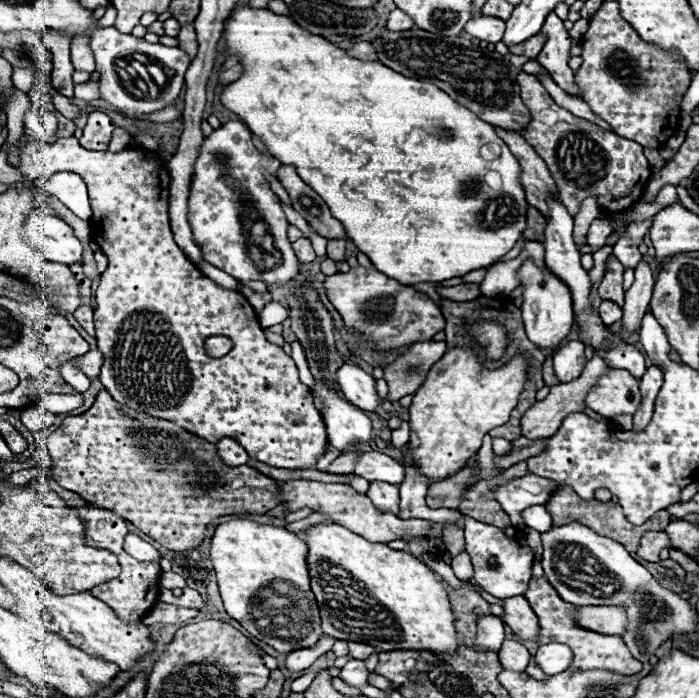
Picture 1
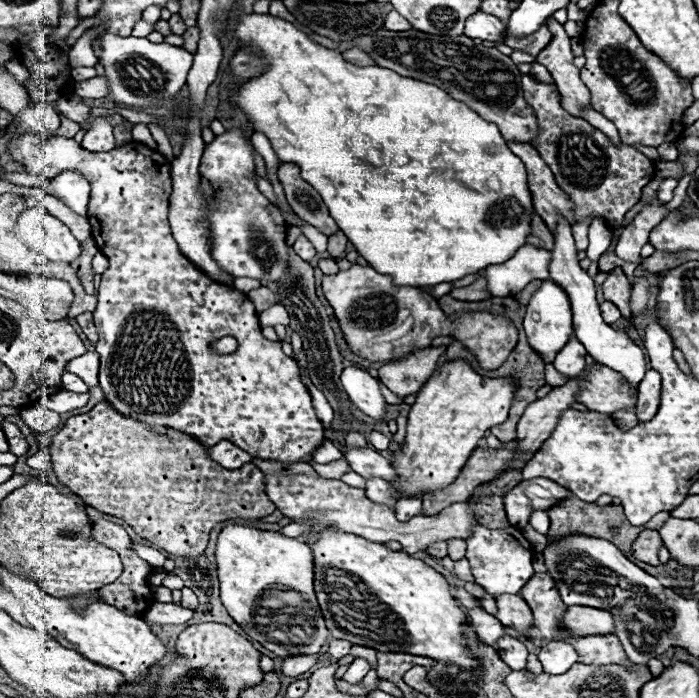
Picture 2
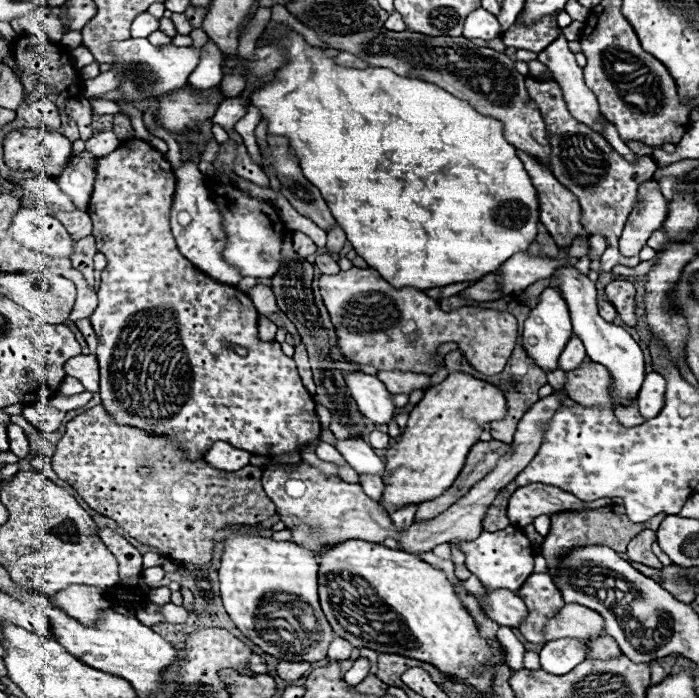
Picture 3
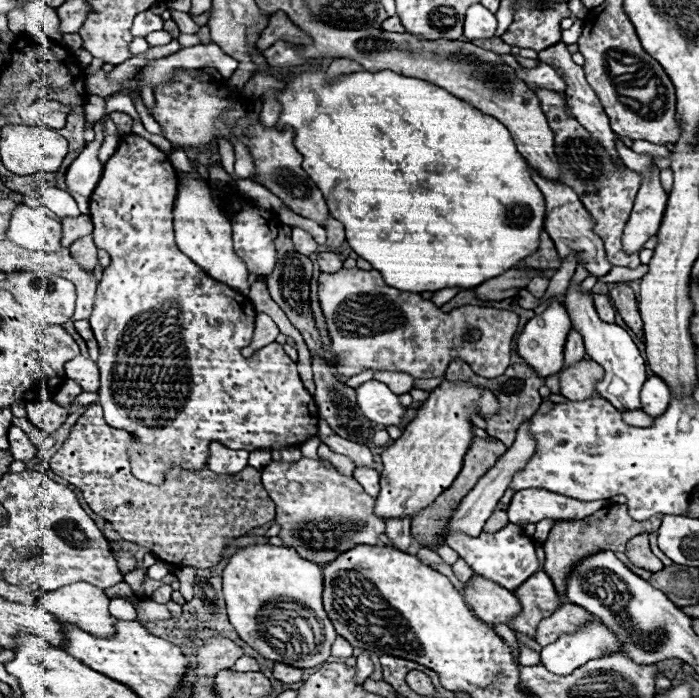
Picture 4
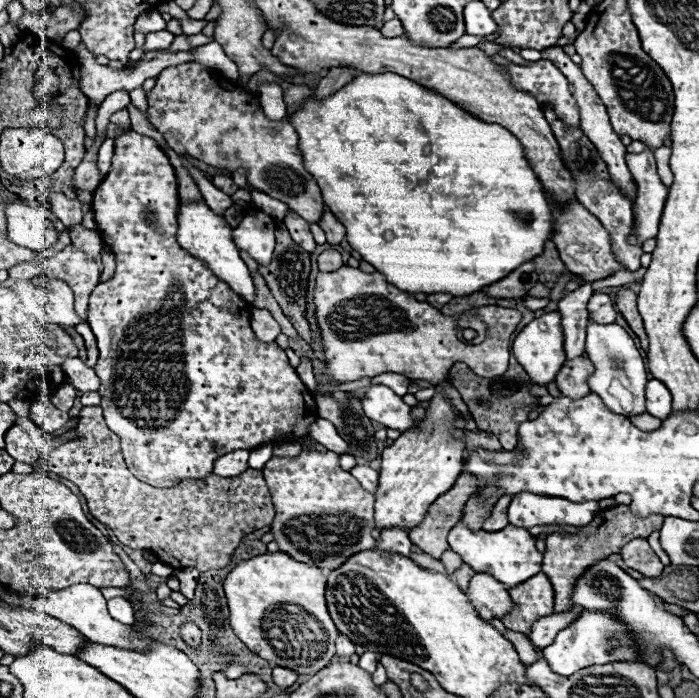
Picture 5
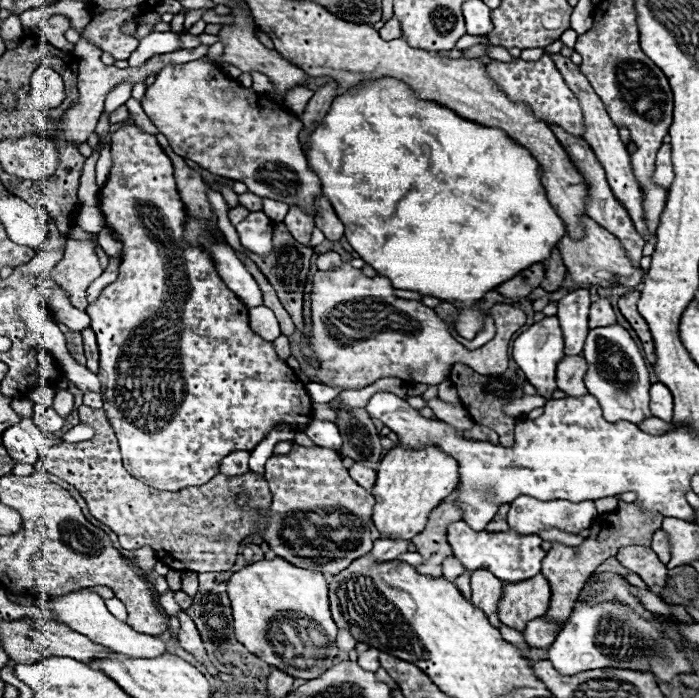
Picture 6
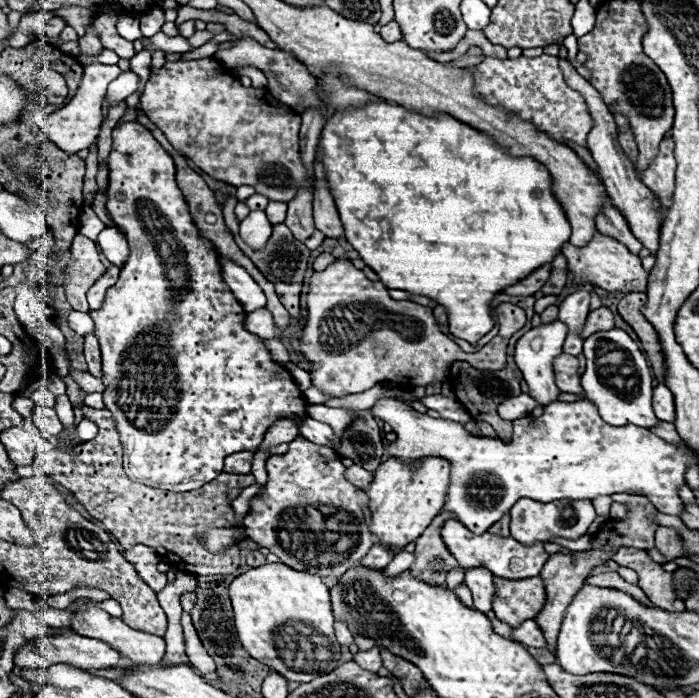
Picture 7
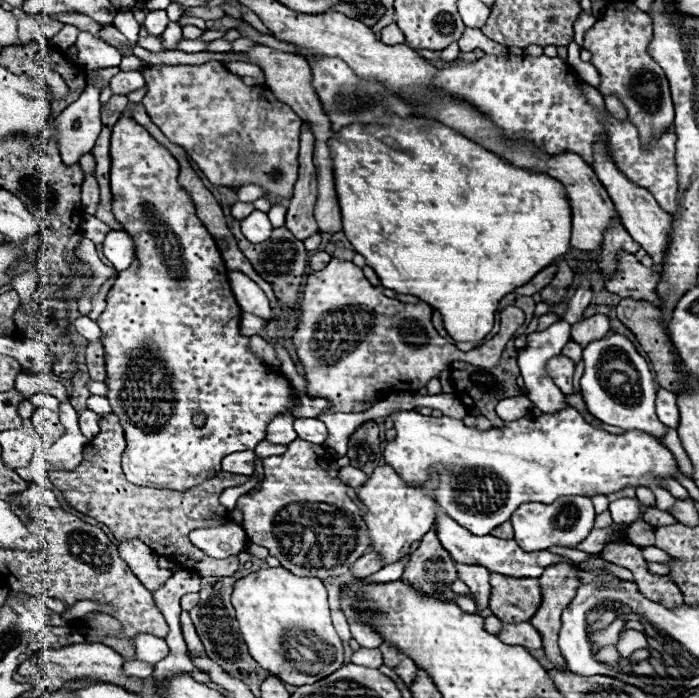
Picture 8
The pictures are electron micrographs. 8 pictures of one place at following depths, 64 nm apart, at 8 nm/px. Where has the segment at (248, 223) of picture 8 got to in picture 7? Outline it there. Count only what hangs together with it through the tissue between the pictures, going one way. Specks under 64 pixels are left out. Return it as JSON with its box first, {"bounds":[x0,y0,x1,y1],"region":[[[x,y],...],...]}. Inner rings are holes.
{"bounds":[240,210,272,248],"region":[[[260,210],[250,212],[240,222],[240,236],[252,248],[262,248],[268,242],[270,234],[272,234],[272,224],[268,222],[266,214],[260,212]]]}

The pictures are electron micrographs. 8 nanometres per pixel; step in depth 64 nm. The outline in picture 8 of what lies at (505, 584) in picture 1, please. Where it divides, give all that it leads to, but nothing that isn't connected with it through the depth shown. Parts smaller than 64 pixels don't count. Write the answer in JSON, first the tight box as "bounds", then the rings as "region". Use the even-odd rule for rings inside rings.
{"bounds":[436,512,562,578],"region":[[[444,512],[436,514],[436,534],[440,544],[444,546],[444,550],[460,564],[476,564],[476,566],[486,566],[492,572],[504,574],[504,576],[512,576],[512,578],[540,578],[544,568],[558,564],[562,560],[562,556],[552,554],[552,552],[524,552],[514,540],[502,540],[496,536],[472,536],[466,528],[460,528],[460,524],[456,524],[450,516],[446,516]]]}

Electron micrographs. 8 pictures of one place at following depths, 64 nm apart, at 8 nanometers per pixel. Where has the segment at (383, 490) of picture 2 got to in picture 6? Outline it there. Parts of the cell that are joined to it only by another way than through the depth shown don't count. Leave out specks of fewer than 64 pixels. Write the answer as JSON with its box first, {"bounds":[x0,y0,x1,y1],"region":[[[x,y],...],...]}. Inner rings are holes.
{"bounds":[350,464,376,490],"region":[[[354,464],[350,468],[350,476],[352,476],[352,480],[356,480],[356,484],[360,484],[366,490],[372,490],[372,486],[376,482],[376,470],[366,468],[362,464]]]}

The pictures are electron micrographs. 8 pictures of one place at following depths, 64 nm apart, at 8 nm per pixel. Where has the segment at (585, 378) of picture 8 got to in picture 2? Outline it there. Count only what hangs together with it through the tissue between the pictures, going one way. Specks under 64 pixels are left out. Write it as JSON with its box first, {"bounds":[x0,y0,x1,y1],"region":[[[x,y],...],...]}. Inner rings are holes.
{"bounds":[550,218,646,386],"region":[[[564,218],[558,222],[558,230],[554,234],[554,250],[550,254],[552,254],[550,280],[556,280],[556,284],[560,284],[560,288],[564,288],[564,292],[570,298],[576,338],[586,346],[586,350],[594,358],[594,362],[604,364],[604,366],[620,372],[620,376],[624,376],[624,380],[628,380],[628,384],[636,384],[638,386],[640,380],[646,374],[644,352],[642,352],[642,348],[636,342],[632,342],[628,338],[628,334],[624,330],[616,330],[616,328],[612,328],[610,324],[606,324],[602,320],[600,310],[598,310],[598,302],[596,302],[594,280],[578,266],[572,230],[570,230],[570,226],[568,226],[568,222]]]}

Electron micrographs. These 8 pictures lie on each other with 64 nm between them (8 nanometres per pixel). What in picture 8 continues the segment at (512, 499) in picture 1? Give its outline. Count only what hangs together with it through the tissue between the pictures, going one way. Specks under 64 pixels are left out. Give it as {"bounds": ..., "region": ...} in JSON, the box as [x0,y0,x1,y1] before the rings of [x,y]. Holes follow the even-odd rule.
{"bounds":[510,496,594,552],"region":[[[562,496],[560,500],[552,504],[522,504],[510,518],[516,534],[516,542],[524,552],[540,552],[548,550],[552,546],[564,546],[574,548],[582,540],[588,538],[592,526],[594,526],[594,506],[590,498],[586,496]]]}

